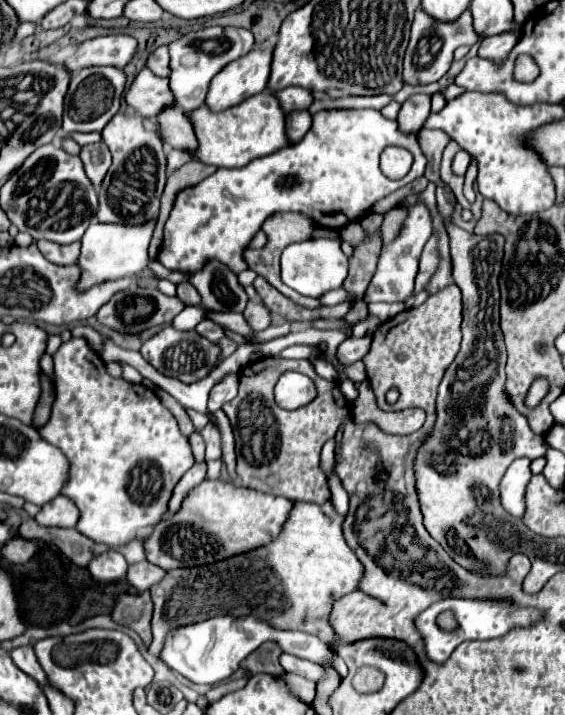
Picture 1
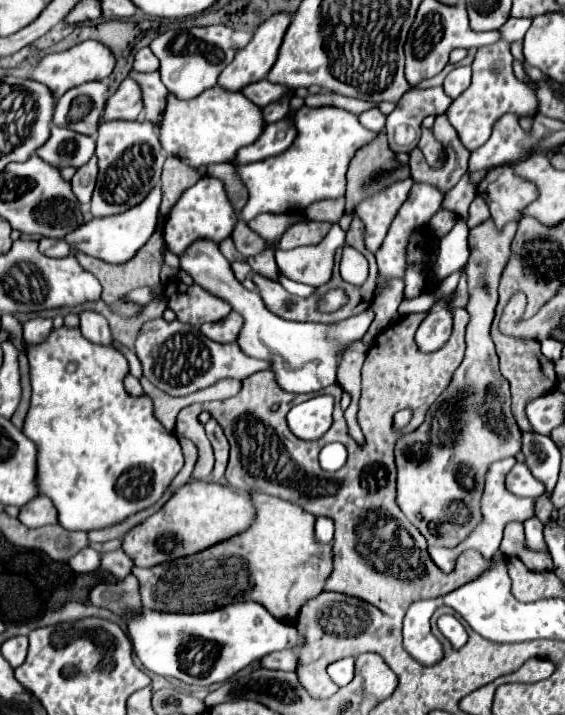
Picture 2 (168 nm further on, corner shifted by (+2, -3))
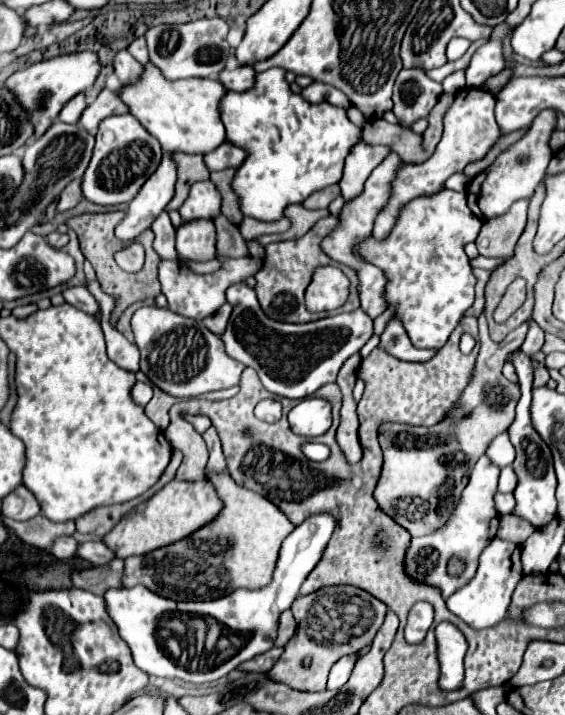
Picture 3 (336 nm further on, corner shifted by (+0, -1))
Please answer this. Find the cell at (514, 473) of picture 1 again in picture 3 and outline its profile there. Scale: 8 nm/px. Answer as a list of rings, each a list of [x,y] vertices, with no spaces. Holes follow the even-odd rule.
[[[482,456],[476,462],[476,466],[472,470],[472,478],[468,478],[468,486],[462,490],[460,502],[456,504],[448,522],[440,530],[434,530],[428,536],[412,538],[408,548],[406,548],[404,572],[416,582],[438,588],[444,600],[448,596],[452,596],[458,588],[462,588],[468,580],[472,580],[472,576],[476,572],[476,566],[478,566],[480,550],[484,550],[484,546],[488,546],[488,542],[498,532],[500,514],[496,512],[494,500],[492,500],[494,494],[496,494],[498,476],[500,476],[500,468],[494,466],[486,456]],[[450,556],[462,556],[466,560],[466,572],[460,578],[452,578],[452,576],[446,574],[446,566],[448,566]],[[432,564],[434,564],[434,568],[432,568]]]

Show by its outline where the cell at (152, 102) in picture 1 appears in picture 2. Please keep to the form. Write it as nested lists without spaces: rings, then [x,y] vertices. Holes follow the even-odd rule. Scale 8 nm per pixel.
[[[126,78],[120,88],[108,98],[106,102],[106,116],[102,116],[102,122],[106,120],[136,120],[142,112],[142,88],[134,78]]]

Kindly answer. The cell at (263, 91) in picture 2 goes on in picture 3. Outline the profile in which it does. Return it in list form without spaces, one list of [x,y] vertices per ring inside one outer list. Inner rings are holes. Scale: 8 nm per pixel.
[[[244,64],[244,66],[236,66],[232,70],[224,68],[218,74],[218,82],[226,88],[226,90],[248,90],[248,86],[252,86],[252,66]]]

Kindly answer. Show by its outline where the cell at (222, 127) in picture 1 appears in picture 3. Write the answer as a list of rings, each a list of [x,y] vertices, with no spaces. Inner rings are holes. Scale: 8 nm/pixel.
[[[148,62],[144,64],[140,78],[122,86],[118,96],[128,106],[130,114],[160,142],[164,152],[206,154],[226,142],[224,124],[220,122],[218,112],[218,100],[224,92],[224,86],[212,78],[166,80],[160,70]]]

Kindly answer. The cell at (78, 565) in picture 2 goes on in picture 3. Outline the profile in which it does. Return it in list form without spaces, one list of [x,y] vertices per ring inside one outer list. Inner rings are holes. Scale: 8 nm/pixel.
[[[60,536],[50,546],[50,554],[54,554],[58,560],[66,560],[66,558],[76,556],[76,546],[78,542],[72,536]]]

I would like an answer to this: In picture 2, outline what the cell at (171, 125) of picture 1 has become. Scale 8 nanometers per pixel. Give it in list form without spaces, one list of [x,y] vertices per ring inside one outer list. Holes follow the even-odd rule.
[[[130,72],[130,76],[134,80],[138,80],[138,84],[142,86],[142,100],[144,100],[144,118],[148,122],[152,122],[156,128],[160,128],[162,124],[162,116],[166,110],[166,98],[168,98],[168,88],[162,84],[160,74],[158,72],[150,72],[150,74],[138,74],[138,72]]]

